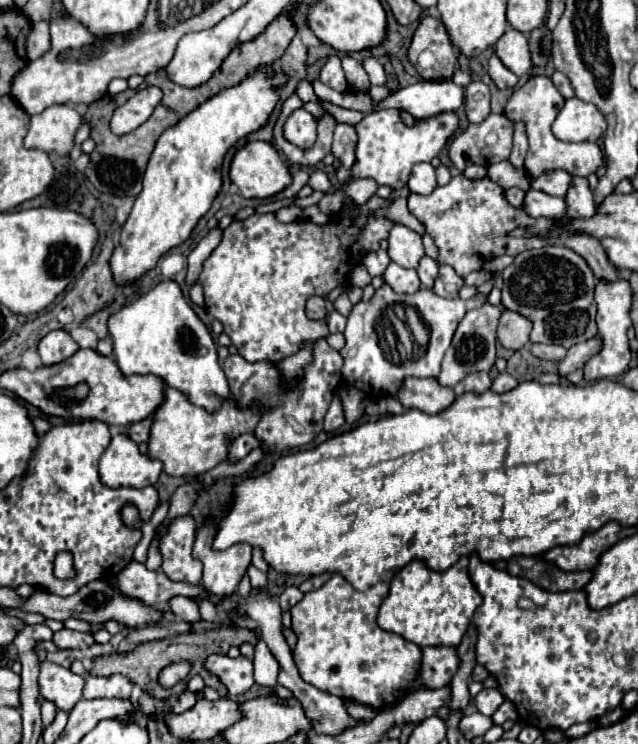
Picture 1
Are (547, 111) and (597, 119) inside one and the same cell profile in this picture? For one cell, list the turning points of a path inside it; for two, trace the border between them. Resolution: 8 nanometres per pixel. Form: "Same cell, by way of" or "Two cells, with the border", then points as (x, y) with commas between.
Two cells, with the border (566, 100), (563, 109), (557, 115), (552, 126), (555, 137), (566, 142), (596, 142)

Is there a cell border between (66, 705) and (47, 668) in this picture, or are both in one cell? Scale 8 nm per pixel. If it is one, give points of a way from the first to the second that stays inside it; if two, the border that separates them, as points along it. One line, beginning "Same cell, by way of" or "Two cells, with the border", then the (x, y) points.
Same cell, by way of (61, 696), (51, 694), (43, 681)

